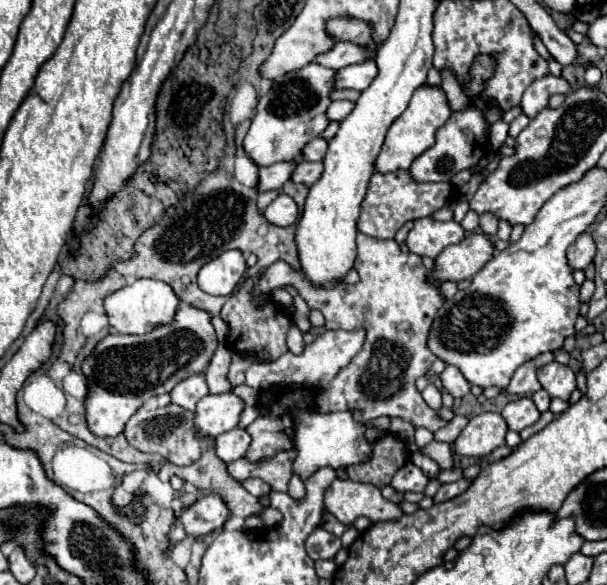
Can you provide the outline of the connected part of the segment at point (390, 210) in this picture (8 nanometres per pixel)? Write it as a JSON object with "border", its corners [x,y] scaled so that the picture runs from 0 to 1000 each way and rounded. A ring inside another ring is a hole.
{"border":[[[649,292],[649,296],[619,296],[610,306],[610,323],[603,326],[600,350],[593,357],[593,371],[586,388],[593,398],[623,409],[646,409],[669,378],[705,371],[715,361],[728,357],[738,340],[751,337],[751,323],[741,313],[685,313],[672,292]]]}

